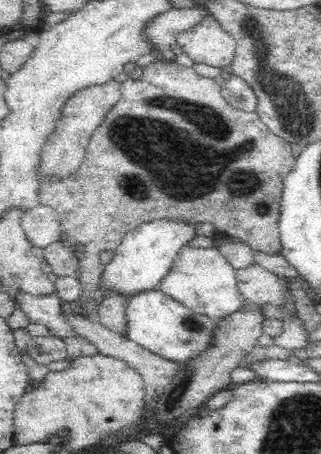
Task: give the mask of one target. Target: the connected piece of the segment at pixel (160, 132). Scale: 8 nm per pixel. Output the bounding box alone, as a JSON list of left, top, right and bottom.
[35,60,294,319]

